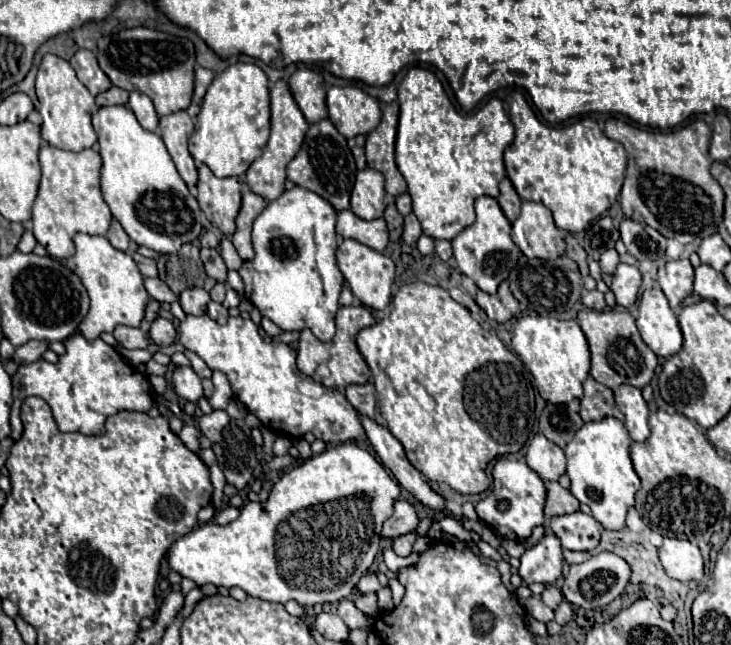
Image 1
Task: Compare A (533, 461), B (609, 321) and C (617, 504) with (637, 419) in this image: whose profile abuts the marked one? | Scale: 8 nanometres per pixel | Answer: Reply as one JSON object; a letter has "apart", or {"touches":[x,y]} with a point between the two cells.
{"A":"apart","B":{"touches":[629,385]},"C":{"touches":[627,431]}}

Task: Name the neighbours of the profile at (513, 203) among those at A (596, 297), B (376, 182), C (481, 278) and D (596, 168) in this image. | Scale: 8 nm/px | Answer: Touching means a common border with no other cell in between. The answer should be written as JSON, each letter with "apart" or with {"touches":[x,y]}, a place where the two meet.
{"A":"apart","B":"apart","C":{"touches":[503,211]},"D":{"touches":[515,188]}}

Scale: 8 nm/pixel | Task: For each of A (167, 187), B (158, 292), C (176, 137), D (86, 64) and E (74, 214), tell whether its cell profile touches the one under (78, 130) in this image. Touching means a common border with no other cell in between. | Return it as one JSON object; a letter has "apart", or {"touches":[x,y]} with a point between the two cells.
{"A":{"touches":[93,127]},"B":"apart","C":"apart","D":{"touches":[79,79]},"E":{"touches":[66,149]}}

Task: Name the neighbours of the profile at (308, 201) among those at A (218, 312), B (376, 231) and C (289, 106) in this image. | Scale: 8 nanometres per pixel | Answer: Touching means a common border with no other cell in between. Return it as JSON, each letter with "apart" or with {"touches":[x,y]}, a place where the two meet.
{"A":"apart","B":{"touches":[335,226]},"C":{"touches":[277,197]}}

